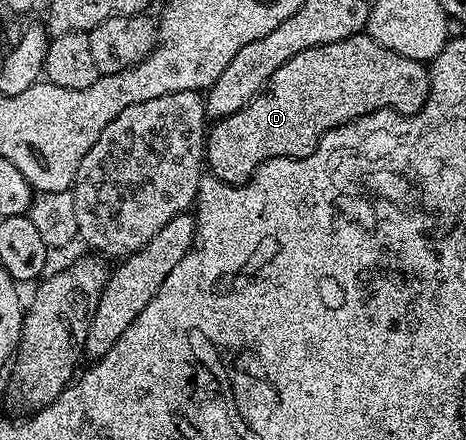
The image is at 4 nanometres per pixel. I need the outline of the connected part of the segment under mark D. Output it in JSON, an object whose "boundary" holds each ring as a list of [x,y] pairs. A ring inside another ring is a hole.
{"boundary":[[[365,32],[340,39],[336,43],[324,43],[292,55],[276,75],[267,83],[260,95],[252,98],[232,115],[215,120],[206,134],[205,164],[219,182],[242,185],[250,176],[273,157],[307,157],[314,153],[318,139],[330,129],[346,125],[357,117],[375,113],[381,109],[395,109],[397,113],[419,113],[430,94],[430,71],[423,62],[396,55],[388,47],[380,47]]]}

